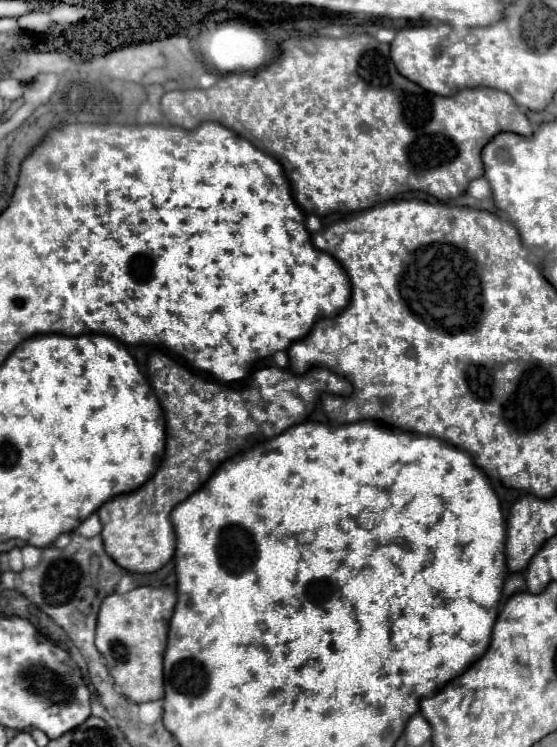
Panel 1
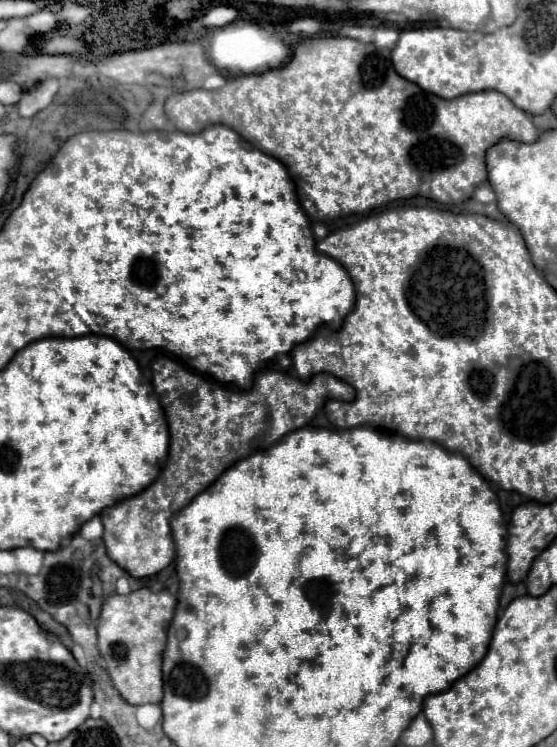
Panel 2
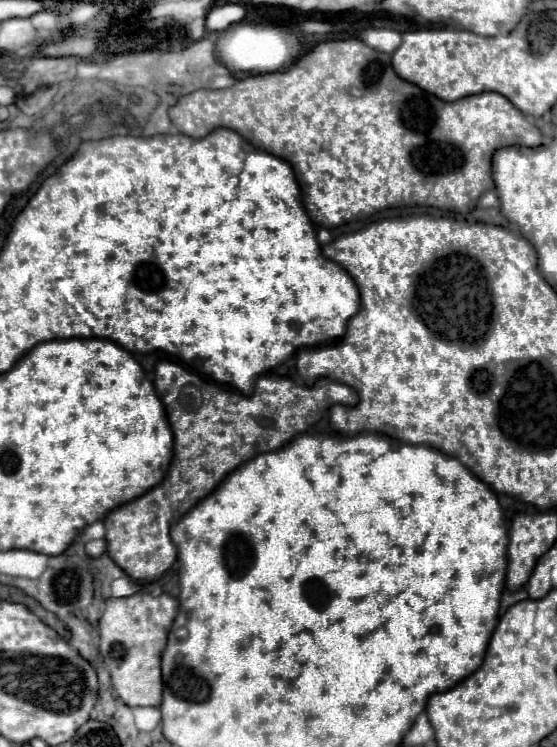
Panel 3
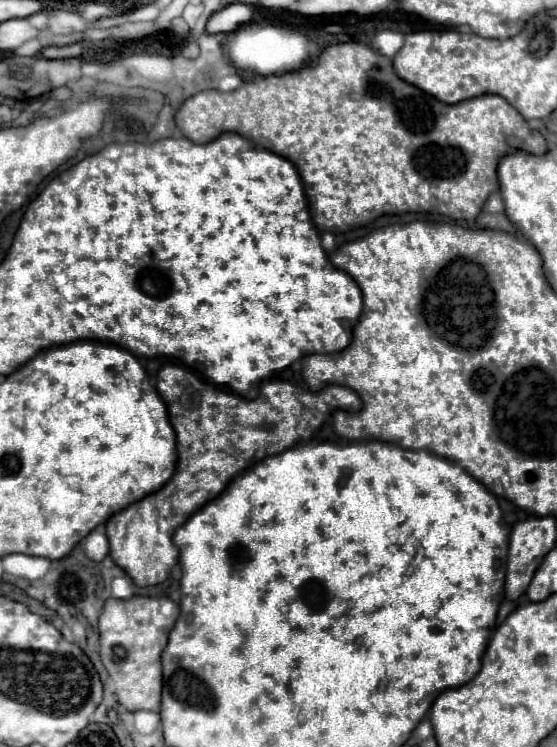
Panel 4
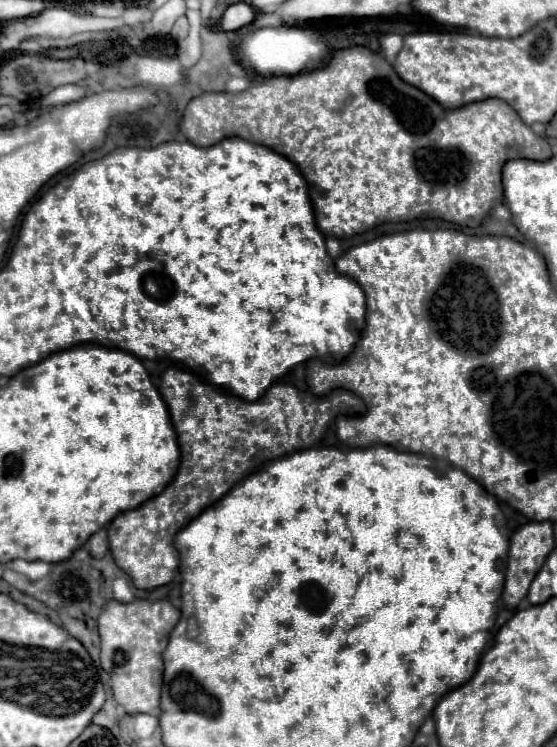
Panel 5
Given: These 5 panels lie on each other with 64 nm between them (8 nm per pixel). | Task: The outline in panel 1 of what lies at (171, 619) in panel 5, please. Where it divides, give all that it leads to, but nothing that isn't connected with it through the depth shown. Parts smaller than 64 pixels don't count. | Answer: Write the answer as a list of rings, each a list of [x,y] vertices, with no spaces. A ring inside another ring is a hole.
[[[138,586],[126,594],[112,592],[104,598],[98,624],[96,624],[96,648],[104,656],[106,666],[120,692],[132,702],[150,702],[164,696],[162,656],[166,650],[168,620],[176,606],[176,592],[168,586]]]

